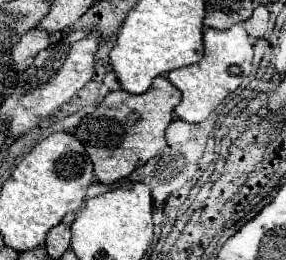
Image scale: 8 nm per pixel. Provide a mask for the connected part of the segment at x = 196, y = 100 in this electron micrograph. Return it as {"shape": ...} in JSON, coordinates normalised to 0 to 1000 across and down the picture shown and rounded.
{"shape":[[[822,92],[801,115],[717,108],[710,169],[717,169],[717,200],[710,200],[703,238],[675,246],[675,254],[598,269],[584,285],[591,315],[605,331],[619,331],[640,362],[612,431],[647,469],[710,469],[878,285],[885,169],[878,169],[878,146],[864,138],[864,123],[843,92]]]}

